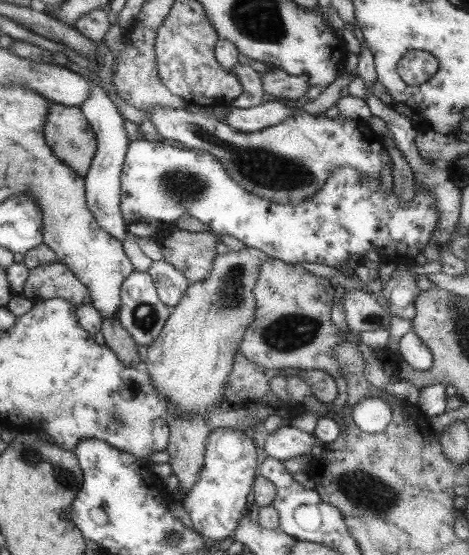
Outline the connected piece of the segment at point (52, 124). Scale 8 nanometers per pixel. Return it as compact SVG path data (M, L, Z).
M52 101L47 102L48 114L44 120L43 135L52 154L68 165L78 176L84 177L90 168L97 149L95 134L92 132L82 112L75 106L67 107Z

